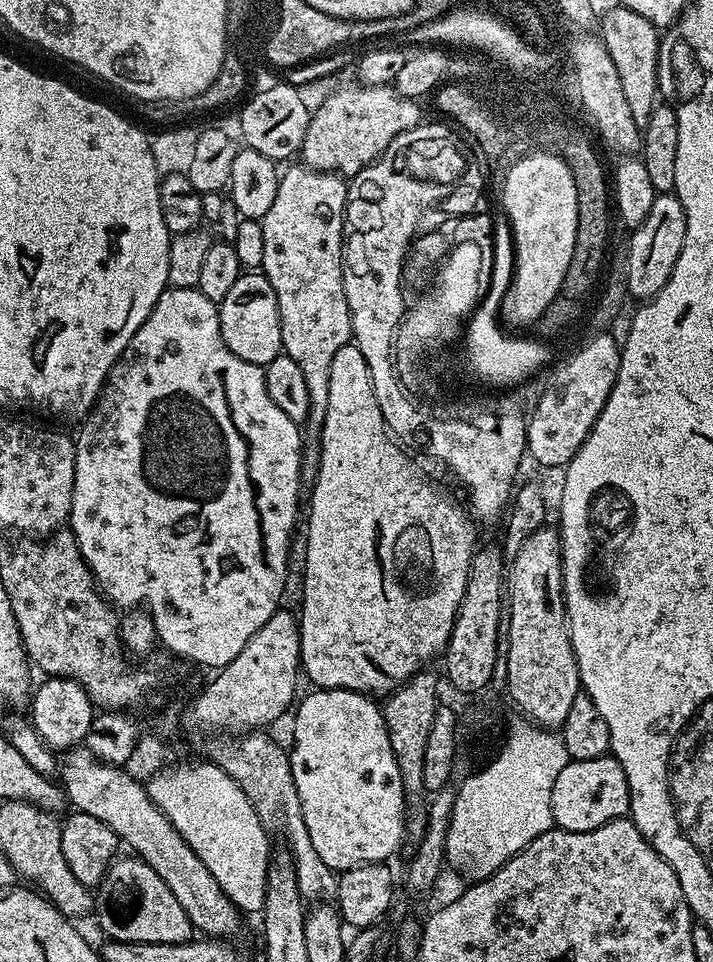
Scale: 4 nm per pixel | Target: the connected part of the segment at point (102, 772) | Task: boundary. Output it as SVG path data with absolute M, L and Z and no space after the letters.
M83 746L72 748L64 757L59 765L58 780L64 789L67 803L71 807L73 804L76 812L94 814L94 818L98 818L98 822L106 822L106 826L110 826L110 830L114 830L117 838L123 843L125 840L133 848L129 849L139 859L145 860L150 866L150 870L154 870L154 874L158 874L158 878L162 878L162 882L166 882L166 886L170 886L174 898L178 898L178 906L182 906L182 910L186 910L192 927L197 933L208 938L232 938L232 935L240 928L241 913L236 905L230 902L230 898L224 893L222 886L218 886L218 878L214 878L214 874L210 874L210 870L206 870L206 862L202 862L202 858L198 858L198 854L194 854L194 850L188 845L186 838L182 838L182 834L178 834L178 830L172 825L170 818L166 818L166 814L162 814L162 810L152 801L147 787L143 783L139 784L130 773L126 772L128 770L112 764L104 764Z

